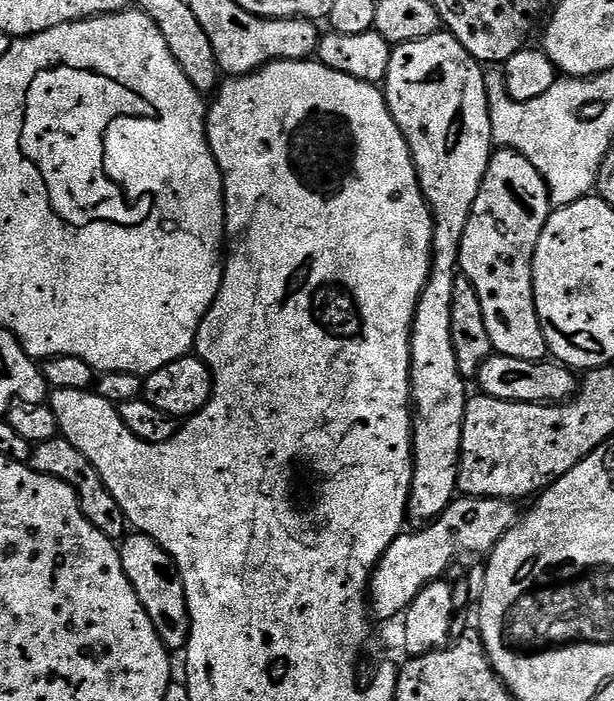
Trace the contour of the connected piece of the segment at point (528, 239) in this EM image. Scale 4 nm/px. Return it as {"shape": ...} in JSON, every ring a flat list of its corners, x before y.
{"shape":[[501,147,493,151,478,190,478,198,474,198,474,206,470,210,470,222,466,222,466,234,462,234,459,271,470,278,474,290,478,290,478,302,482,302,482,318,486,318,490,342,501,356,544,360,549,355,548,343,536,313,532,285,534,254,549,215,548,187,542,174,538,174,538,170,534,170,534,166,530,166,530,162,526,162,526,158,522,158,522,154,513,148]]}

